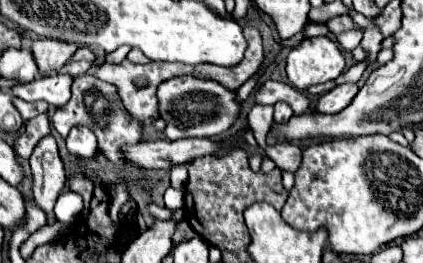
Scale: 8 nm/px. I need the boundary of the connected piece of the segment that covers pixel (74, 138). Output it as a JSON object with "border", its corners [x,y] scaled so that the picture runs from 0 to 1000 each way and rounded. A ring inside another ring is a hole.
{"border":[[[173,483],[158,521],[158,567],[177,597],[210,605],[229,582],[229,529],[206,483]]]}

